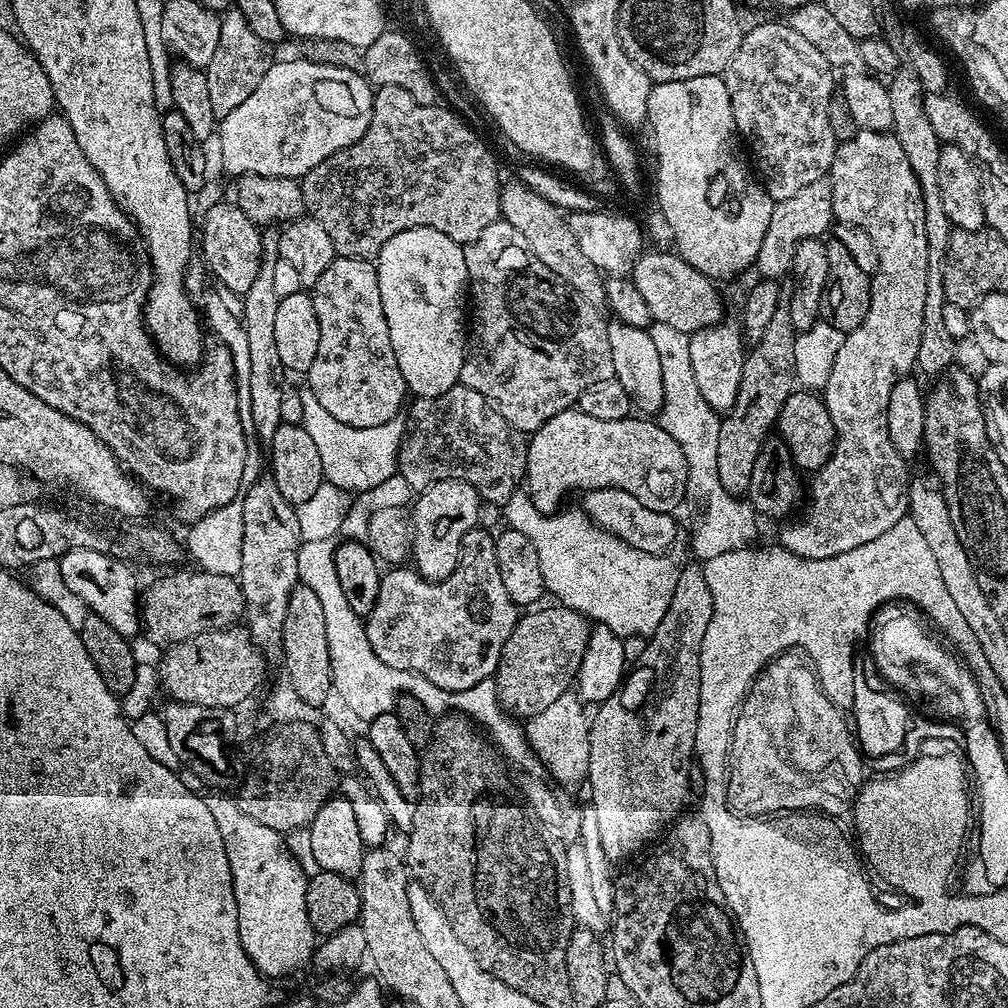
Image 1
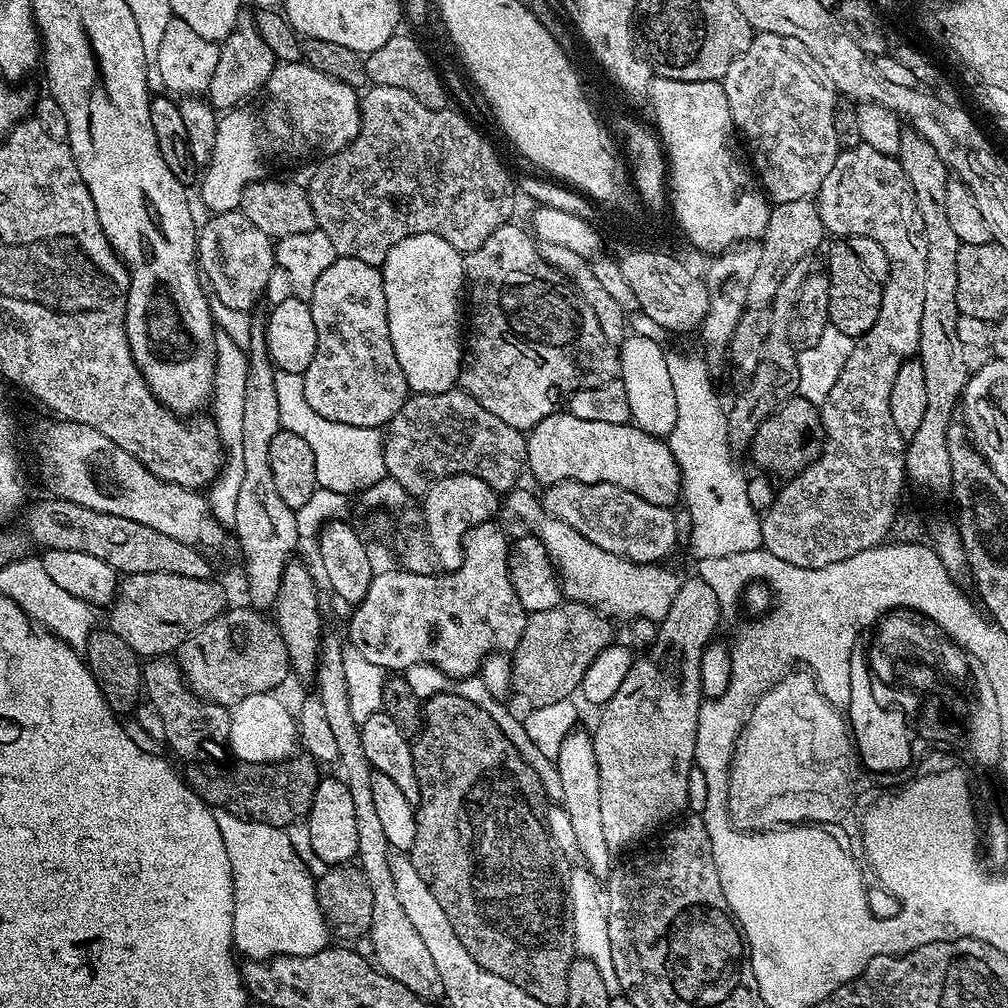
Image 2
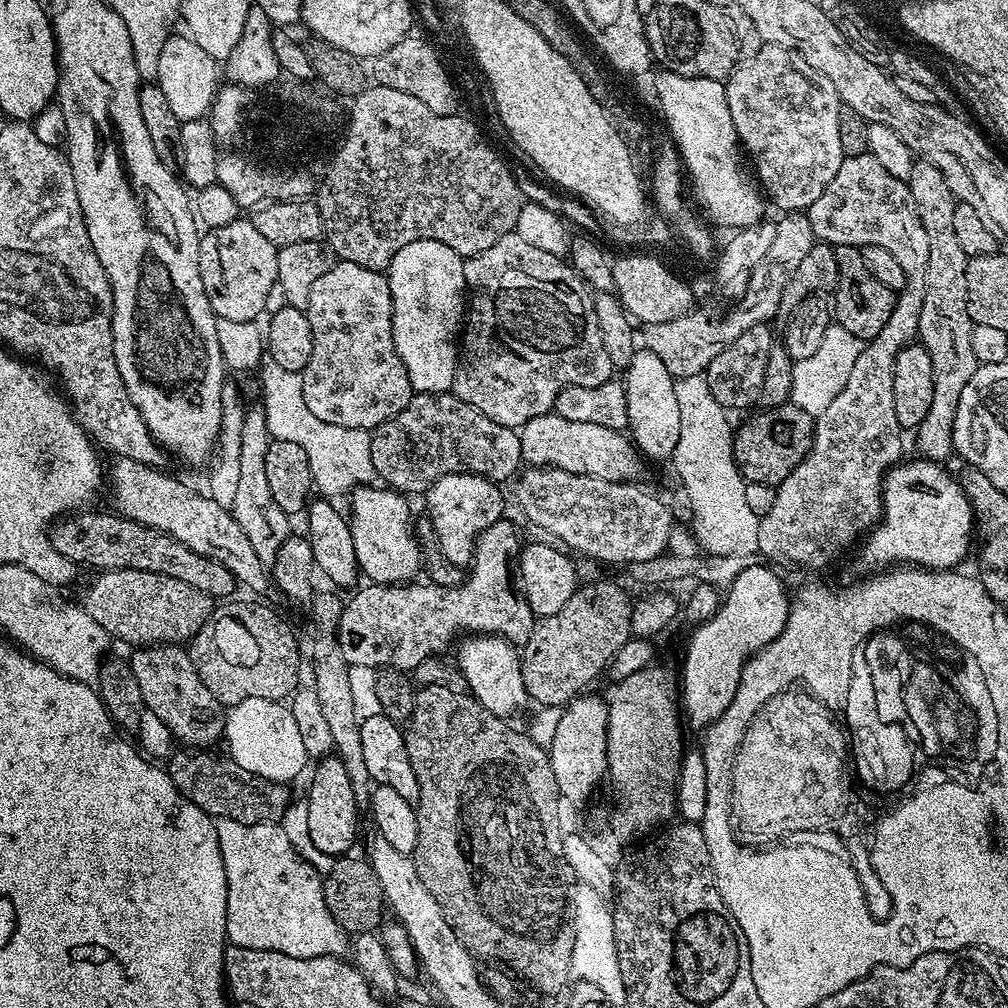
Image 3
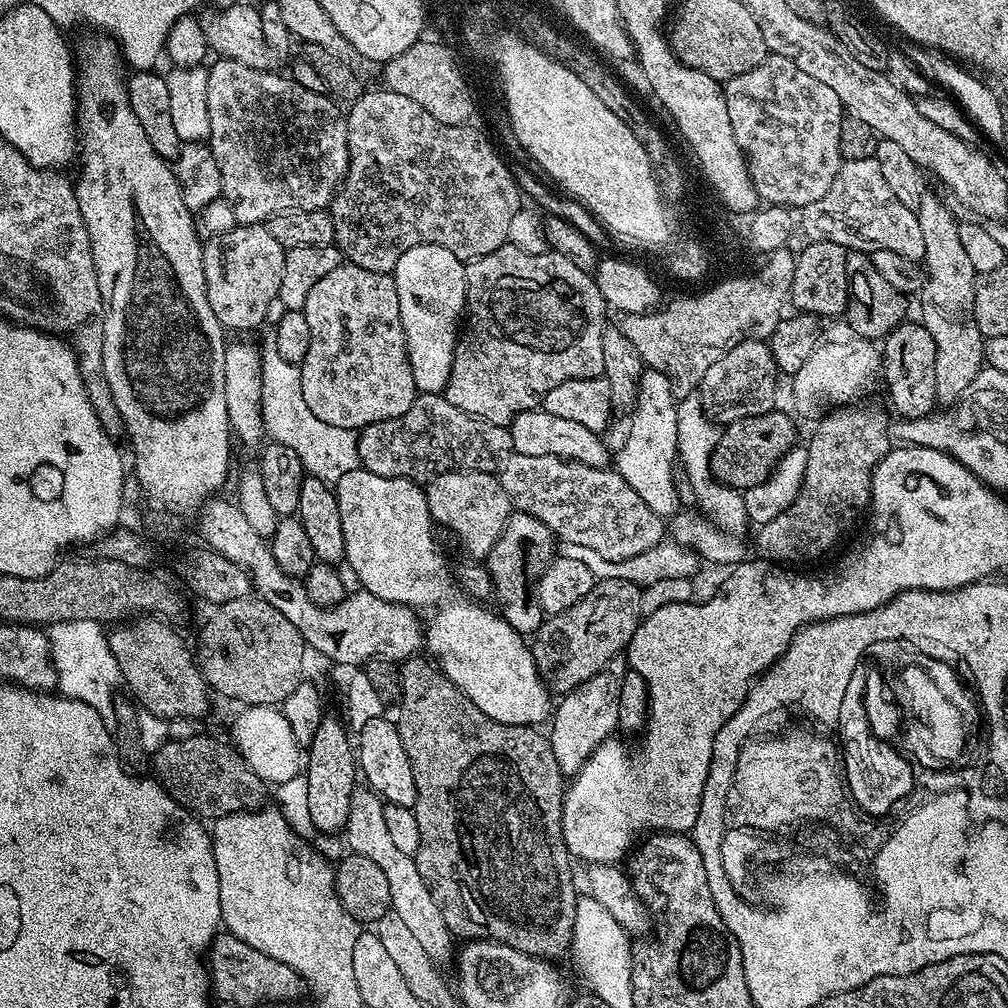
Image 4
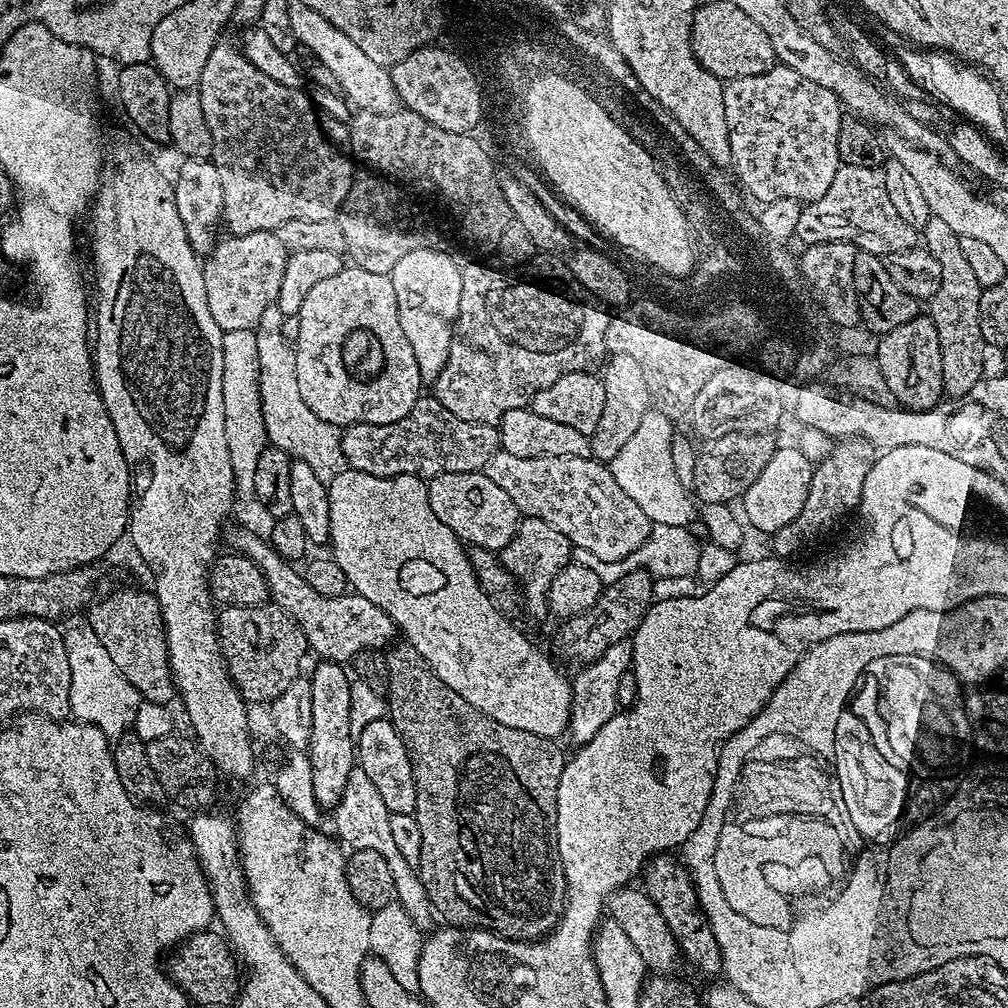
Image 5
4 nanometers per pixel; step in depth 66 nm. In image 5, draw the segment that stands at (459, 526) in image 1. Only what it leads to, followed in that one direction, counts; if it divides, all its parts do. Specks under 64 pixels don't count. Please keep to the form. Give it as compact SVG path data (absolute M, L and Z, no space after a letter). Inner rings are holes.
M483 471L443 472L431 477L427 485L430 510L434 510L434 514L438 514L438 518L446 522L461 541L472 543L477 549L502 550L514 538L522 514L518 506L514 506L514 498L510 498L498 482L490 482Z

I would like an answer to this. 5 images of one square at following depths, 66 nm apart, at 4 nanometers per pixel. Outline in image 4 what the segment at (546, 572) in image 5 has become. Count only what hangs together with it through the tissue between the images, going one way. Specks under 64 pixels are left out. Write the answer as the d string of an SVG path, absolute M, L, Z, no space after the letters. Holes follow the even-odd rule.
M513 511L509 516L508 525L502 530L498 542L494 542L494 546L488 551L486 567L493 582L494 600L504 607L502 609L504 619L518 633L534 634L546 619L545 612L536 601L530 578L537 575L538 565L541 562L547 562L553 559L553 556L552 531L528 512L517 511ZM536 563L538 563L537 568Z

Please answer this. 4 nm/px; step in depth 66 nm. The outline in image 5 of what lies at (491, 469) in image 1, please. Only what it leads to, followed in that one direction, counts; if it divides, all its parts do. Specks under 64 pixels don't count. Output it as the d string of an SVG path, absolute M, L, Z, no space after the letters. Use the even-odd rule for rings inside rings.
M424 394L420 399L414 402L414 406L410 410L410 414L406 414L406 418L398 418L398 422L386 422L385 424L350 424L343 429L340 437L342 442L342 454L344 455L344 463L349 468L365 472L366 474L374 474L375 476L418 476L421 478L431 478L442 474L443 472L479 472L484 465L490 462L490 458L495 452L501 451L500 447L500 429L495 424L479 424L478 422L466 422L462 418L458 418L458 414L450 414L450 410L446 410L446 406L442 406L442 402L438 402L435 395Z

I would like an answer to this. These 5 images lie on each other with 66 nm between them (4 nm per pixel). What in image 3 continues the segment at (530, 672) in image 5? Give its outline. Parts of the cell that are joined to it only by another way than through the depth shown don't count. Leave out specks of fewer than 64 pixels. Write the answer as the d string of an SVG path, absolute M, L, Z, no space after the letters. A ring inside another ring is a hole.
M360 486L351 493L350 523L361 573L373 584L403 584L422 568L422 548L414 531L414 513L401 493L387 487ZM483 634L469 635L467 638L461 639L459 644L460 668L464 671L465 678L468 679L467 691L478 703L486 706L486 710L490 710L490 714L512 718L512 715L524 703L529 703L530 697L522 682L521 653L518 651L517 645L510 643L502 636Z

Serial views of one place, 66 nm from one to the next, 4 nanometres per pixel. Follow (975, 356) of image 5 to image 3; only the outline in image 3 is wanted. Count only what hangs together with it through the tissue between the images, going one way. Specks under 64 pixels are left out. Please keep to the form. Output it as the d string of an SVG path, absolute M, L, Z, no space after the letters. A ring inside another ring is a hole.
M917 159L912 165L910 174L907 178L907 186L910 190L910 198L914 198L914 210L918 210L918 218L922 218L922 230L926 230L926 239L930 246L930 258L926 262L926 278L924 279L924 297L922 298L922 314L920 315L920 331L918 333L919 343L923 344L926 354L930 354L930 367L934 376L934 399L930 402L930 410L926 410L926 418L922 418L920 425L915 428L914 436L916 436L916 448L921 457L925 460L935 460L937 462L947 461L947 456L953 455L952 431L954 430L954 414L958 414L958 398L962 398L962 390L966 386L966 382L970 382L970 378L976 373L978 367L977 360L974 356L974 349L971 346L971 332L973 327L972 319L968 313L968 299L966 298L966 266L970 257L962 250L962 246L958 243L958 238L954 231L954 210L958 203L955 196L952 195L950 186L946 186L946 178L942 178L942 170L938 170L938 166L934 166L928 160Z

